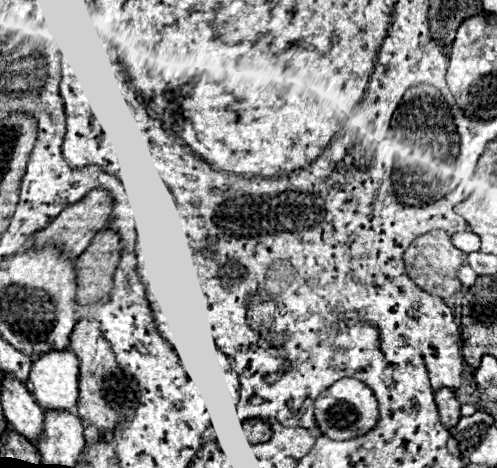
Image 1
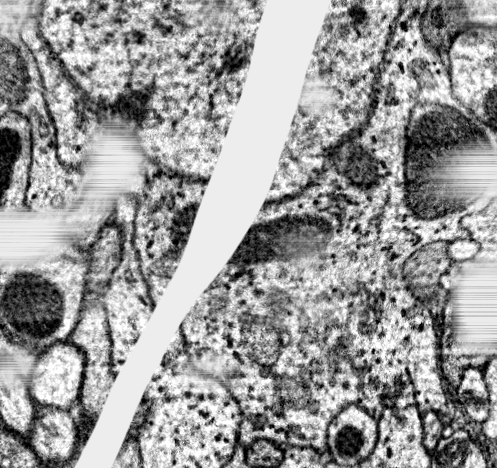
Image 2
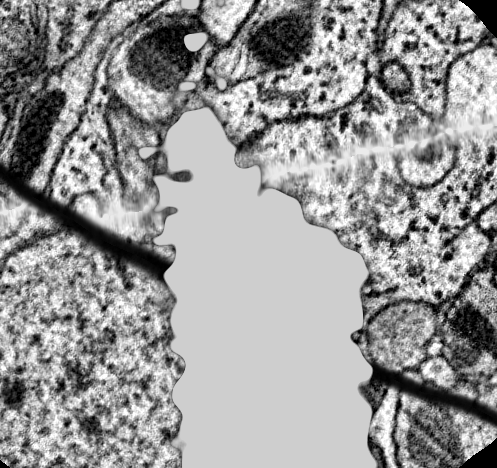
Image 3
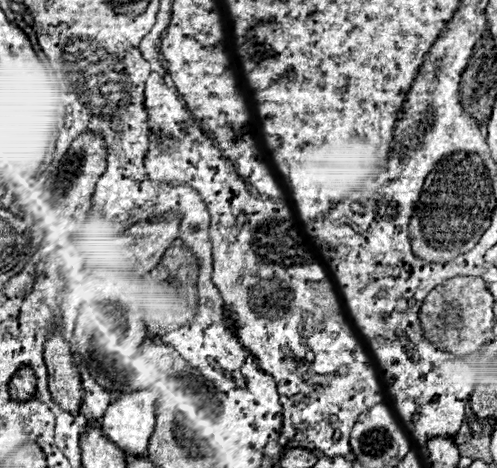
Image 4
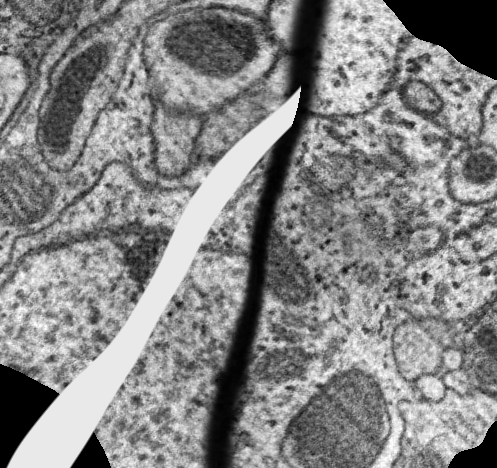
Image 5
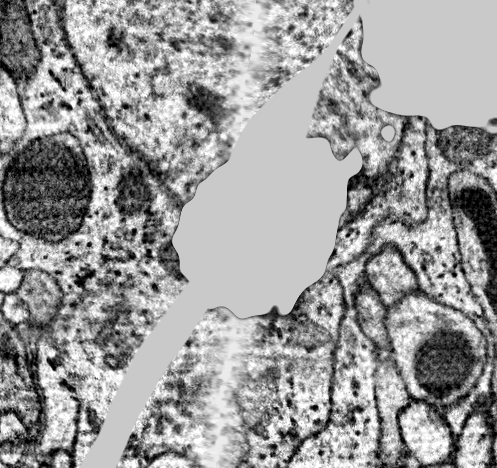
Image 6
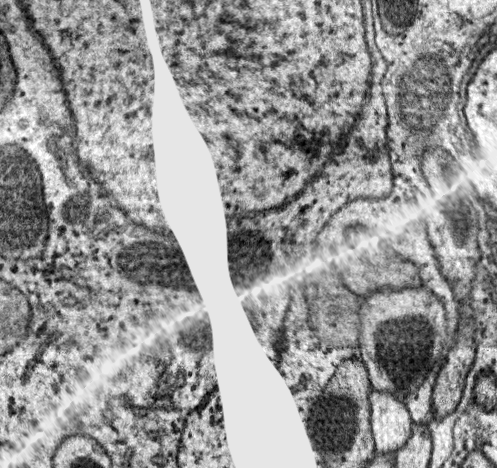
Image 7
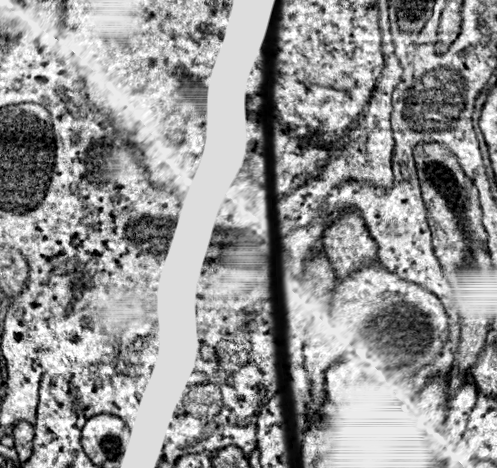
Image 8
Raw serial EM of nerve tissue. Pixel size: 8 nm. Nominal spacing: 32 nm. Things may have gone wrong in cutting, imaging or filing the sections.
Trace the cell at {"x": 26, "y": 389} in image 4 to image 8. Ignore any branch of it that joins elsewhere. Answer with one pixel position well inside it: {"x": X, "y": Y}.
{"x": 487, "y": 376}

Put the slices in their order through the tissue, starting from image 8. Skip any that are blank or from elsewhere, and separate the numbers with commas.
8, 6, 2, 5, 1, 3, 7, 4

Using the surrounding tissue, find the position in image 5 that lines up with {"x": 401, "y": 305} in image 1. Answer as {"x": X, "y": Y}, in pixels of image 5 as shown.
{"x": 428, "y": 286}

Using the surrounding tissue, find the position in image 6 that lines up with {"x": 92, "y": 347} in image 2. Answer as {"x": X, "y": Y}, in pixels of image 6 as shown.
{"x": 392, "y": 412}

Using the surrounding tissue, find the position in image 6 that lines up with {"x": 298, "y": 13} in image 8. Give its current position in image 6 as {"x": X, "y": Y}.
{"x": 318, "y": 33}

